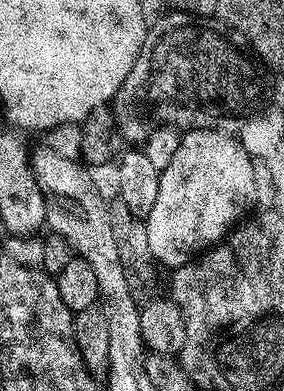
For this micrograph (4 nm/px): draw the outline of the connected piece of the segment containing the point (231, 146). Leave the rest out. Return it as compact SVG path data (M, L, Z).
M197 129L184 131L180 135L177 154L173 154L173 162L169 162L166 170L159 173L157 202L153 205L151 213L145 217L149 248L160 265L178 265L184 258L200 250L206 250L226 237L232 225L248 211L247 203L255 192L254 163L256 164L256 161L251 153L243 149L240 141L223 131Z

